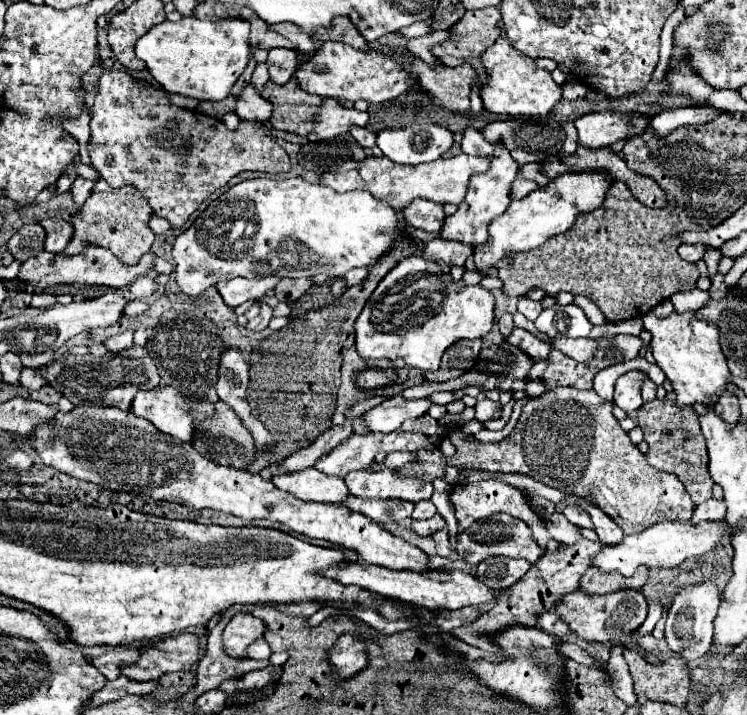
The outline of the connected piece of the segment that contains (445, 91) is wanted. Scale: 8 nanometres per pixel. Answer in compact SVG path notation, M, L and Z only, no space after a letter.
M414 59L412 73L418 75L418 83L434 97L436 103L452 109L452 111L470 111L470 91L476 73L470 65L460 67L446 67L438 61L436 69L430 69L420 59Z

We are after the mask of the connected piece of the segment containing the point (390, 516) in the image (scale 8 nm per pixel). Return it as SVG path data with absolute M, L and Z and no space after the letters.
M348 495L346 501L342 501L344 507L350 507L352 511L364 513L366 517L370 517L372 521L386 525L392 521L402 521L406 519L414 505L410 505L410 501L366 501L366 499L358 499L354 495Z

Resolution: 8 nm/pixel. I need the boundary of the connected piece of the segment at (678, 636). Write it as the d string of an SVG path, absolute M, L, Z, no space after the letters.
M714 579L702 585L686 587L674 597L674 605L670 607L666 619L666 643L674 653L680 653L684 661L696 661L706 655L714 637L712 623L718 613L718 605L720 605L720 595Z

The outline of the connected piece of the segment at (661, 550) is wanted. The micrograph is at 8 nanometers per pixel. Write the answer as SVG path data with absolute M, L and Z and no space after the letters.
M662 521L658 525L652 525L650 529L644 529L640 533L628 535L624 537L618 545L612 547L604 547L592 561L590 565L610 573L622 573L624 577L632 577L634 571L638 567L646 567L646 569L670 569L670 567L678 567L684 559L688 557L700 557L704 553L708 553L710 549L714 549L716 545L720 545L720 535L728 531L730 533L730 525L726 523L706 523L706 525L690 525L688 521L680 523L680 521Z

